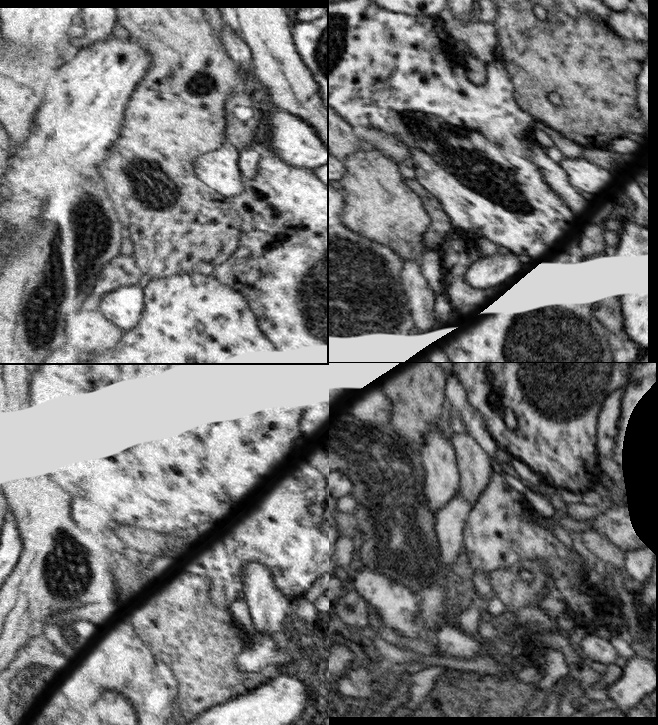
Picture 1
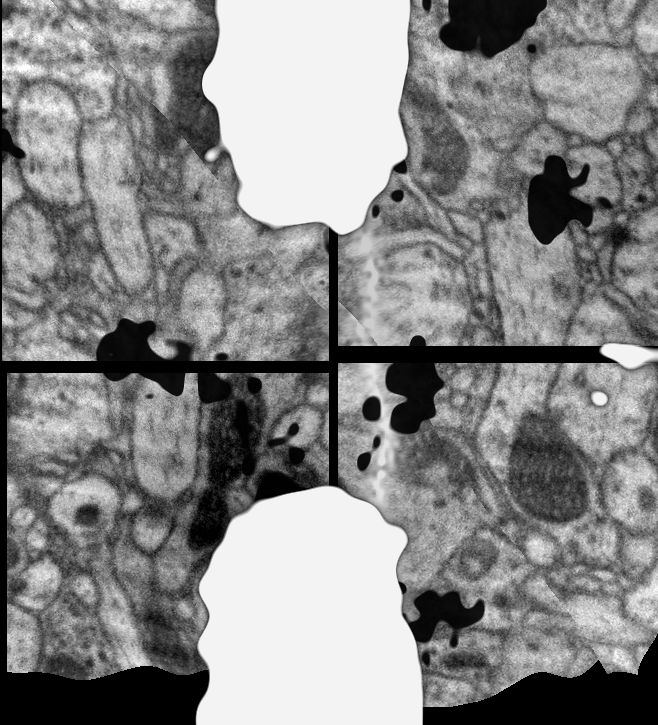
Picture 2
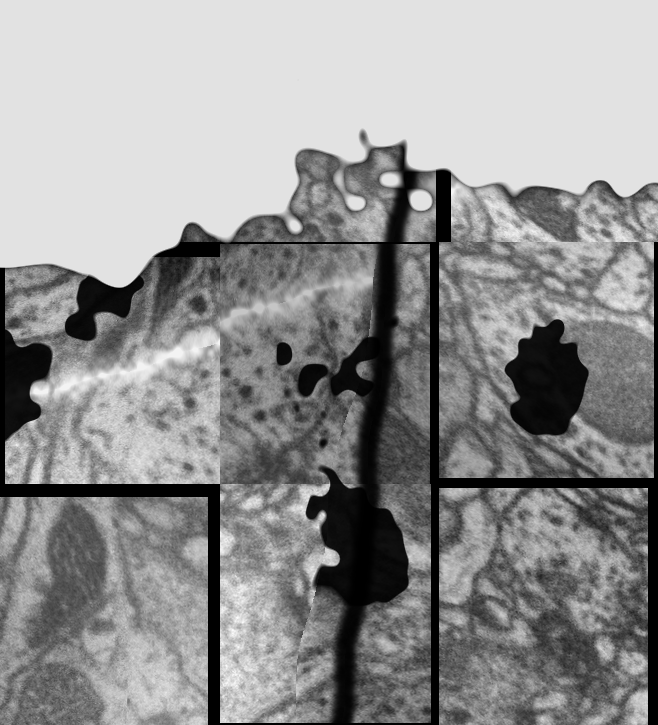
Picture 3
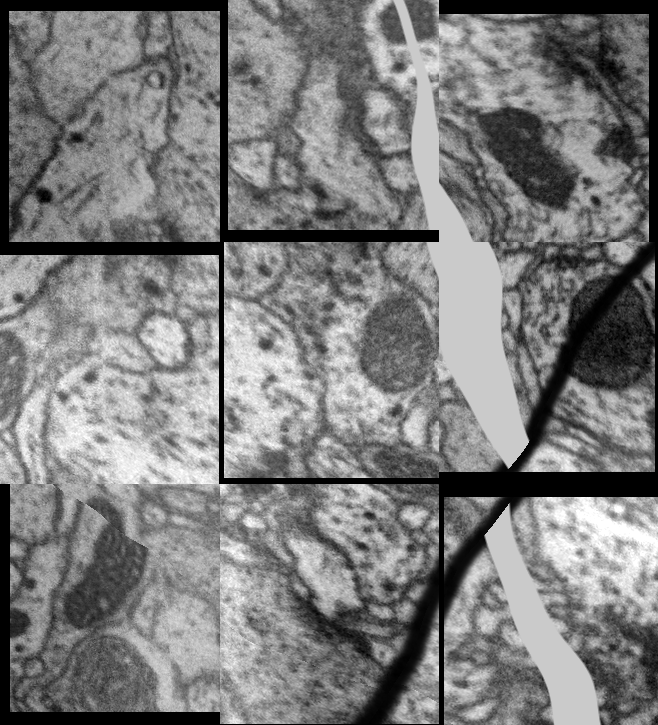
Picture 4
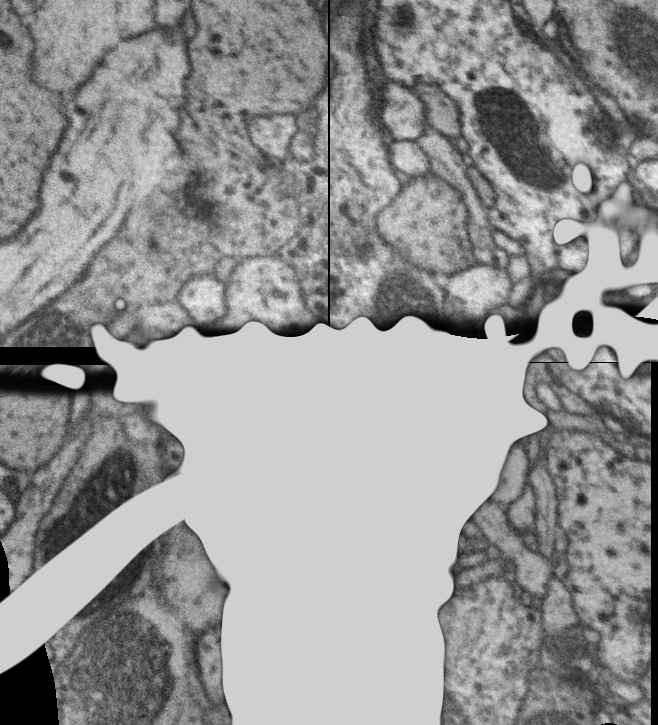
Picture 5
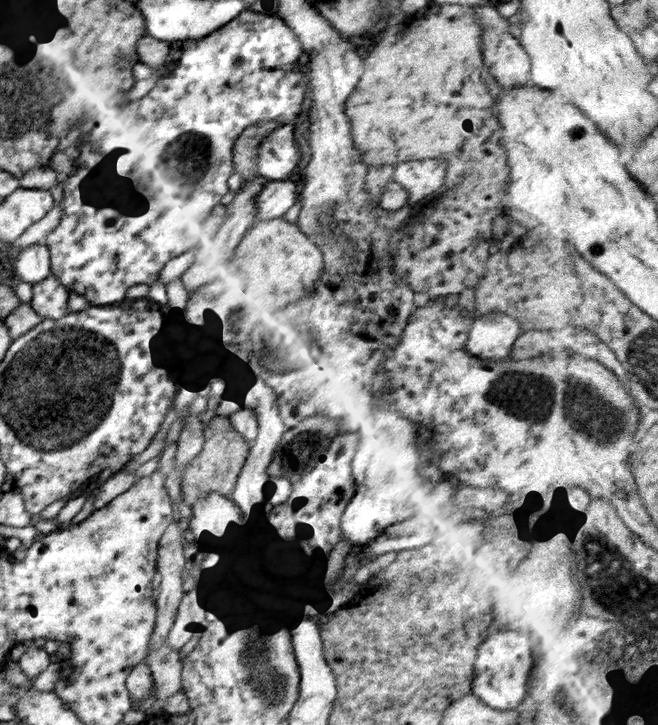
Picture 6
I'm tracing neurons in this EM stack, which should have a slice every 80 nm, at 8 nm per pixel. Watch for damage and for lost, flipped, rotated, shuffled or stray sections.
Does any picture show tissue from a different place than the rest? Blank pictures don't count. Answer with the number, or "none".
2

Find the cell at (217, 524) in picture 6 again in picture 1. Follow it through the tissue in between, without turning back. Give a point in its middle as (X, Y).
(442, 463)

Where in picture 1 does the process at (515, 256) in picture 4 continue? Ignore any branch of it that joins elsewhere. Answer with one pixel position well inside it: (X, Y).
(494, 270)

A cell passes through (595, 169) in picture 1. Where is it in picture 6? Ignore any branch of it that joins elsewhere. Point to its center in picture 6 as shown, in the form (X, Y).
(24, 207)

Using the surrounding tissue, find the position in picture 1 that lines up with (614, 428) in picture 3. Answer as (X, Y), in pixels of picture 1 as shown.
(548, 412)

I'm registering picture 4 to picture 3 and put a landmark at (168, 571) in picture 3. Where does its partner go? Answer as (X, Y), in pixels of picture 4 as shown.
(185, 543)

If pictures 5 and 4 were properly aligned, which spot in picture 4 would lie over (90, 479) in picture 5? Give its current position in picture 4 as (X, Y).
(99, 554)

